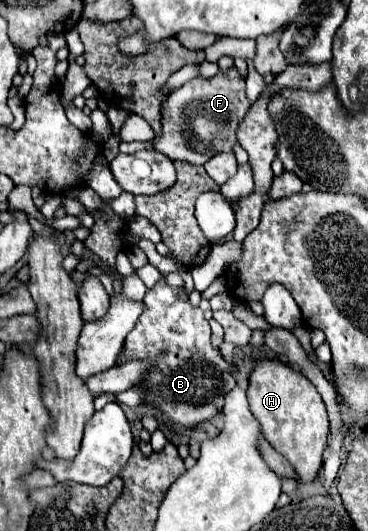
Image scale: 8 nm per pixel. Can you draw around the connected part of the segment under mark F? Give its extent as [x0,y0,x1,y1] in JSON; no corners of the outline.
[152,68,250,164]

